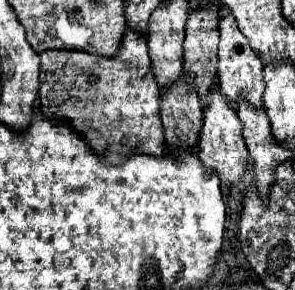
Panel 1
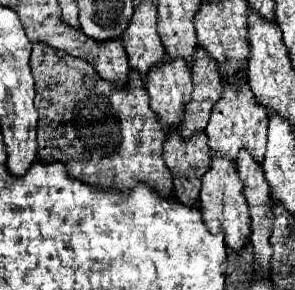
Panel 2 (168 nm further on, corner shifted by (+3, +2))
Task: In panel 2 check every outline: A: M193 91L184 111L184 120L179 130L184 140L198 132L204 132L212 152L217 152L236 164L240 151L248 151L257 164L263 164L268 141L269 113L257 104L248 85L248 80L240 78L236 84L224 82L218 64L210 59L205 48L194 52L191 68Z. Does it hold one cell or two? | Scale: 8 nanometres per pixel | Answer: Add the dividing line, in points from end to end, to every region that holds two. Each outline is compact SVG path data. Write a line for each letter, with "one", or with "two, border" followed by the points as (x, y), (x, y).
A: two, border (224, 82), (220, 98), (211, 109), (204, 131)

